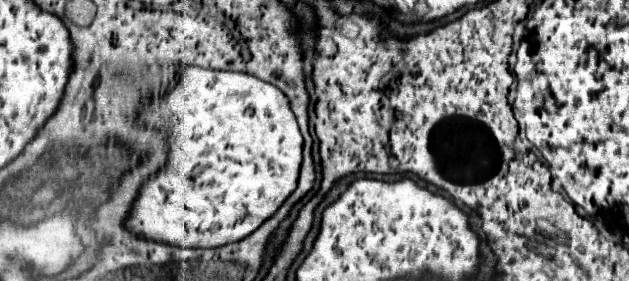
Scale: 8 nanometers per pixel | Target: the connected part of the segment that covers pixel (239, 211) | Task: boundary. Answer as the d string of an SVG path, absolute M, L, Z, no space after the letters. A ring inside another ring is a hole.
M180 64L174 80L162 86L158 96L144 100L134 122L158 130L168 146L168 160L142 182L124 222L126 230L138 238L182 248L216 248L238 242L270 218L296 188L302 162L302 134L296 116L276 86L252 74Z

